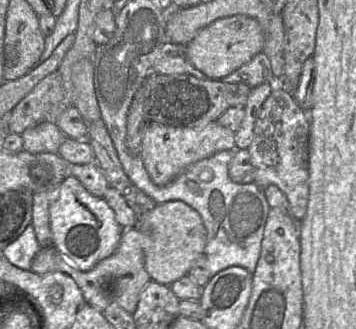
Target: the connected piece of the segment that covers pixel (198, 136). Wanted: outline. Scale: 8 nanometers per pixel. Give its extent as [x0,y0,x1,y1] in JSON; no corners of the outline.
[141,121,236,186]

